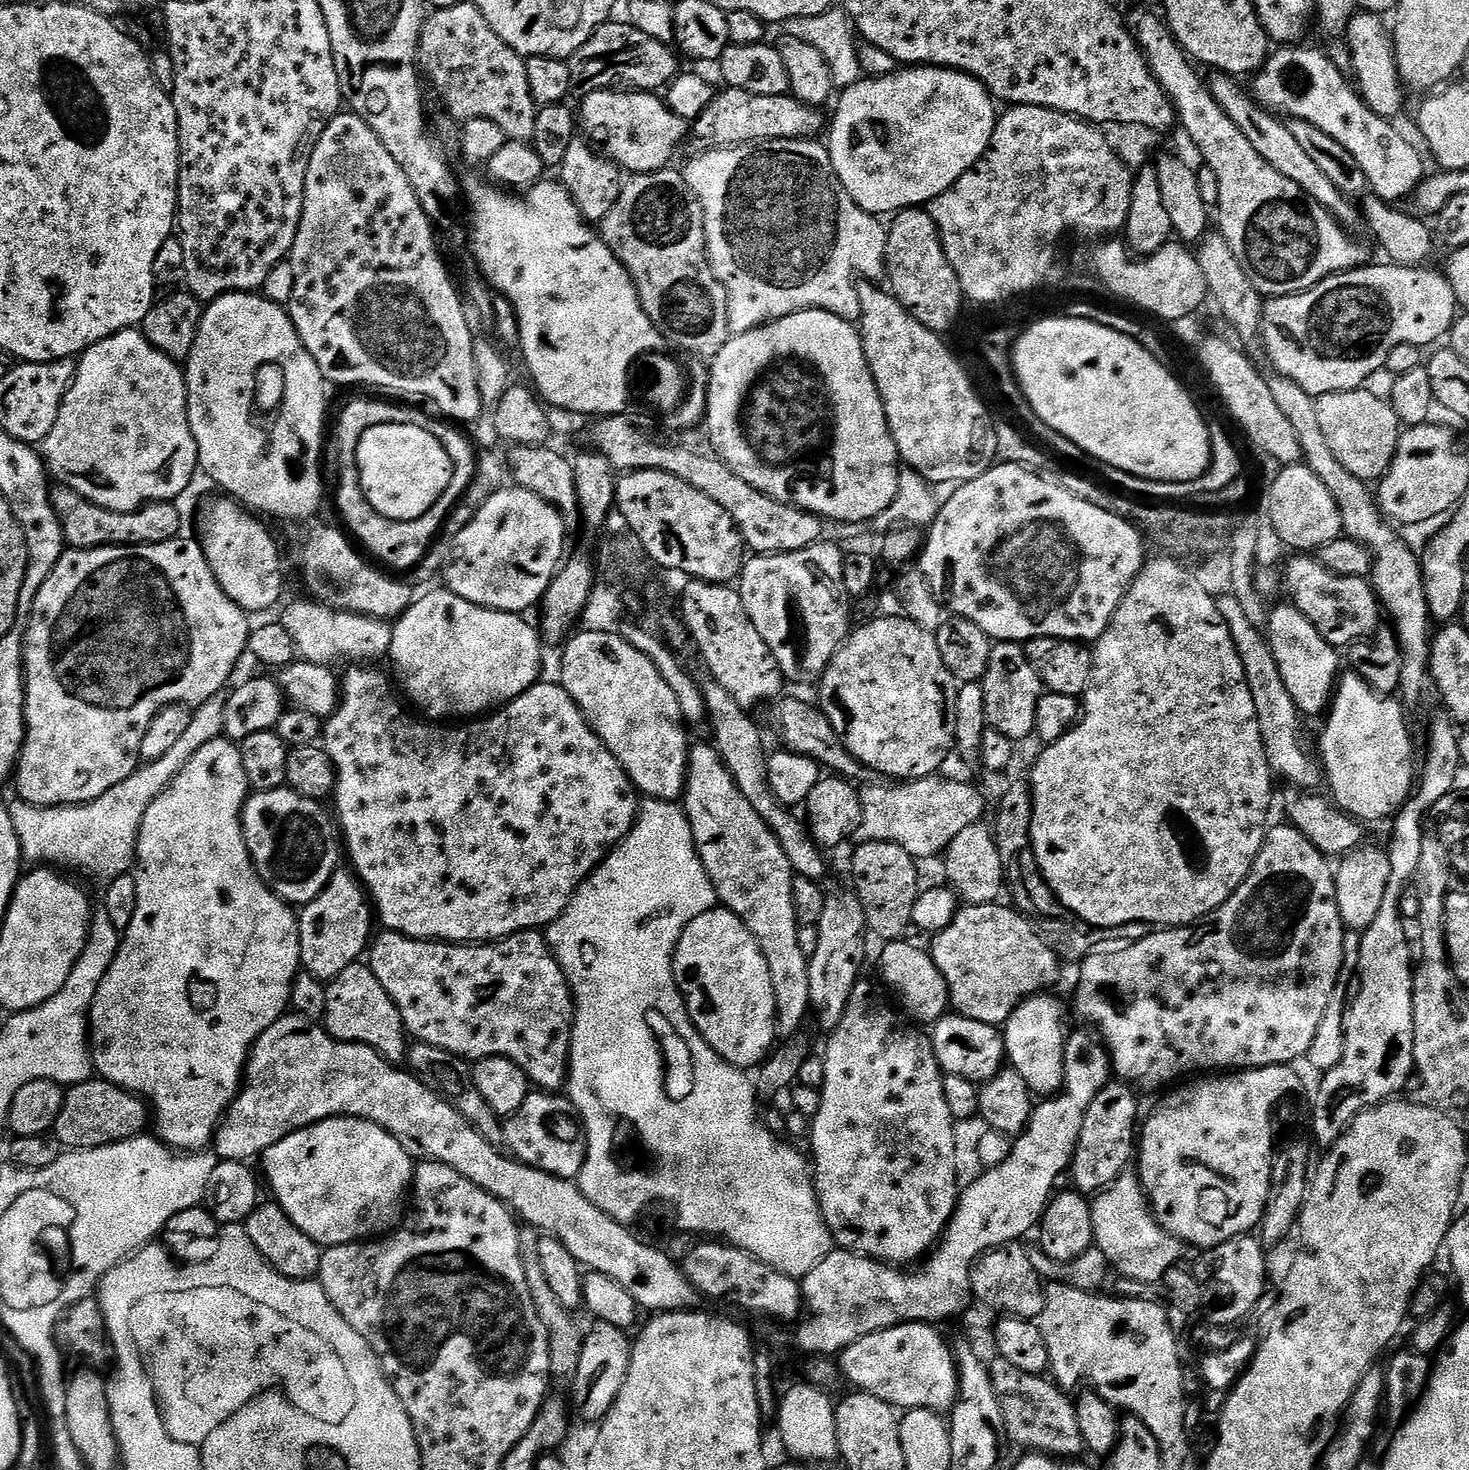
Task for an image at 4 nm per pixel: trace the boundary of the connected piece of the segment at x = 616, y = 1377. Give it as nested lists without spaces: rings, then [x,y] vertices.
[[[599,1322],[591,1326],[593,1328],[589,1332],[587,1329],[584,1336],[584,1345],[578,1358],[578,1370],[571,1381],[571,1384],[573,1383],[571,1403],[574,1405],[575,1415],[577,1412],[586,1423],[596,1426],[607,1418],[613,1402],[622,1390],[622,1382],[626,1382],[626,1374],[632,1357],[632,1344],[630,1336],[628,1340],[629,1333],[625,1329]]]

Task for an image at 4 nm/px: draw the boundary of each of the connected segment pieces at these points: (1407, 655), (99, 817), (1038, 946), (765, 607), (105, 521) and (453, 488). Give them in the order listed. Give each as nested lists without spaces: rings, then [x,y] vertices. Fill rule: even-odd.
[[[1272,374],[1267,377],[1267,381],[1274,402],[1282,409],[1282,414],[1290,422],[1295,436],[1298,437],[1298,446],[1302,446],[1303,464],[1310,470],[1314,470],[1314,474],[1326,485],[1326,490],[1334,494],[1334,502],[1338,502],[1343,535],[1347,539],[1366,546],[1372,554],[1370,583],[1387,619],[1388,616],[1392,619],[1390,627],[1396,633],[1400,643],[1402,674],[1398,696],[1405,705],[1416,704],[1424,692],[1424,683],[1427,685],[1430,680],[1428,662],[1432,657],[1431,639],[1434,635],[1434,621],[1426,602],[1420,556],[1412,553],[1411,546],[1395,532],[1397,529],[1380,511],[1373,489],[1371,492],[1368,489],[1371,487],[1365,481],[1354,478],[1354,474],[1350,474],[1350,470],[1346,470],[1346,466],[1342,466],[1342,462],[1338,462],[1338,457],[1330,450],[1322,426],[1318,422],[1318,410],[1314,397],[1306,394],[1306,390],[1298,386],[1298,382],[1285,376]]]
[[[224,694],[211,696],[192,712],[190,727],[178,738],[178,742],[174,742],[174,746],[170,746],[170,750],[166,750],[166,754],[162,754],[162,758],[141,763],[136,772],[130,774],[130,778],[106,790],[102,798],[94,798],[89,804],[39,808],[27,804],[25,800],[13,799],[13,804],[9,803],[7,810],[18,834],[21,857],[27,863],[29,860],[32,866],[59,866],[101,882],[131,873],[136,862],[136,843],[140,837],[142,818],[146,818],[150,802],[154,802],[154,798],[158,798],[158,794],[162,794],[162,790],[174,782],[182,766],[186,766],[186,762],[190,762],[190,758],[194,758],[194,754],[198,754],[206,742],[221,739],[227,701],[227,695]]]
[[[995,902],[961,907],[950,926],[935,933],[936,941],[930,947],[932,961],[938,966],[942,978],[946,978],[951,1007],[961,1016],[997,1026],[1002,1026],[1029,996],[1051,989],[1048,987],[1059,978],[1062,967],[1060,957],[1042,935],[1041,929],[1025,913],[1012,906],[1003,908],[1001,904]]]
[[[821,542],[797,552],[756,554],[740,569],[742,606],[770,646],[785,681],[815,685],[853,627],[850,597],[842,586],[845,553],[840,550],[839,543]]]
[[[63,486],[51,489],[52,505],[62,528],[65,545],[73,548],[126,548],[130,544],[157,544],[170,542],[181,535],[180,512],[170,500],[145,504],[135,512],[106,510]]]
[[[352,400],[341,410],[340,421],[336,424],[336,464],[340,467],[340,477],[336,480],[336,508],[340,511],[341,518],[344,519],[343,527],[355,537],[358,544],[358,539],[360,539],[359,547],[369,557],[371,557],[370,555],[377,556],[381,560],[381,562],[379,561],[381,565],[389,564],[392,568],[412,570],[430,552],[433,547],[431,546],[432,539],[438,534],[440,536],[445,527],[446,520],[444,516],[440,517],[440,512],[451,514],[467,494],[467,488],[475,476],[478,448],[473,437],[469,433],[467,436],[460,429],[463,427],[457,426],[439,415],[431,416],[430,413],[423,412],[420,408],[407,408],[404,404],[396,404],[386,416],[387,406],[388,404],[384,400]],[[387,421],[398,426],[418,426],[422,430],[426,430],[426,434],[434,434],[434,438],[438,438],[438,442],[442,442],[442,450],[446,450],[446,454],[450,454],[452,463],[450,484],[446,486],[442,498],[438,498],[435,508],[426,510],[426,514],[422,514],[422,518],[387,520],[385,516],[372,509],[370,502],[364,496],[364,491],[360,488],[360,471],[356,465],[358,442],[362,438],[362,434],[366,434],[366,430],[375,424],[384,424]]]

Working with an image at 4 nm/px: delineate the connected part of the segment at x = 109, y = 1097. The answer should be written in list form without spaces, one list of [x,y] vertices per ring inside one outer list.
[[[103,1078],[87,1080],[85,1084],[73,1084],[64,1093],[62,1110],[56,1119],[54,1134],[61,1149],[101,1148],[141,1135],[150,1124],[150,1112],[145,1101],[117,1084]]]

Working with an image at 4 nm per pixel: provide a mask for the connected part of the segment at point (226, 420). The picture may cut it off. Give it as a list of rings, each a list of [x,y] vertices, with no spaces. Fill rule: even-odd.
[[[228,292],[211,301],[204,308],[204,317],[200,320],[198,334],[194,338],[194,350],[190,350],[188,355],[184,381],[188,387],[188,425],[198,446],[198,468],[220,487],[217,489],[221,493],[227,494],[249,510],[261,508],[265,517],[277,516],[280,520],[304,520],[319,510],[324,500],[324,480],[320,477],[320,447],[324,444],[324,411],[328,408],[328,400],[324,397],[326,381],[322,370],[318,370],[318,362],[314,362],[310,350],[306,350],[294,322],[281,305],[256,292]]]

